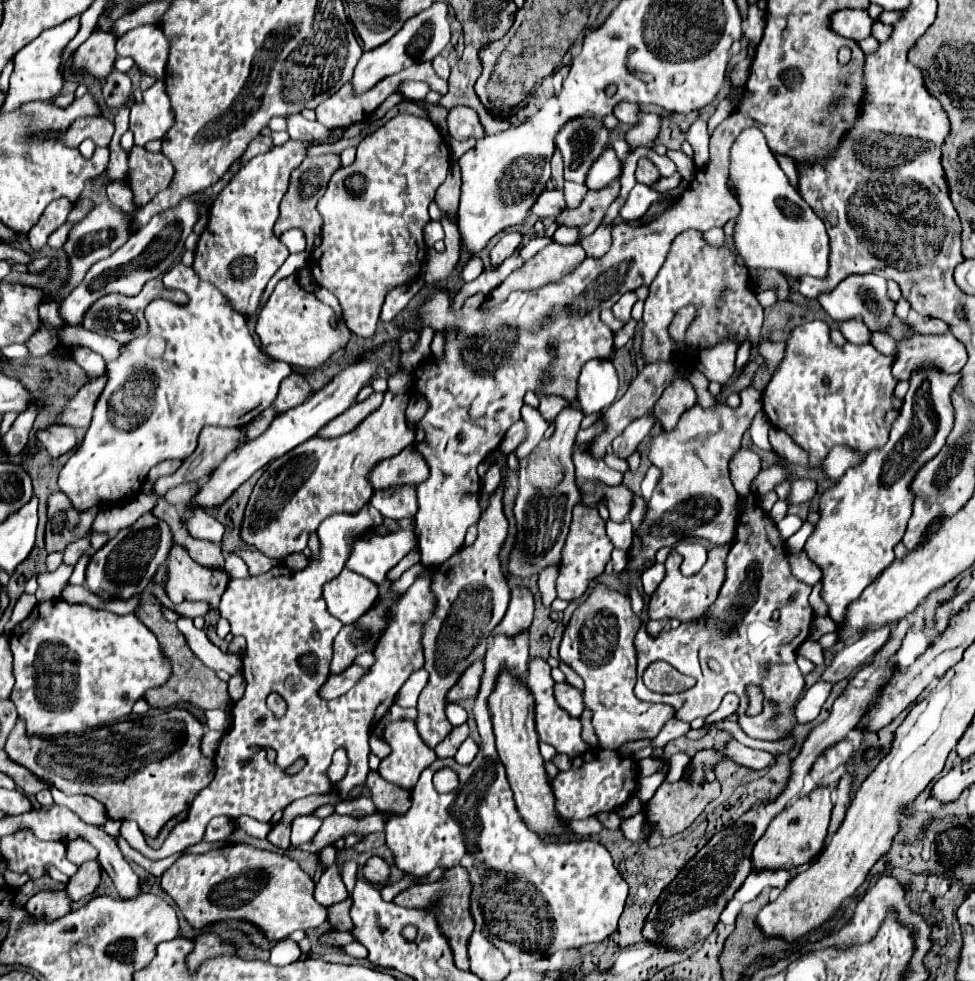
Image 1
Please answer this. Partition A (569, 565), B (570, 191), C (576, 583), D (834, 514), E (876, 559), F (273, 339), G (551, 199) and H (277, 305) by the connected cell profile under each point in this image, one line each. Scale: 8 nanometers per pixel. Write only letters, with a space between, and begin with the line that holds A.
A C
B
D E
F H
G

